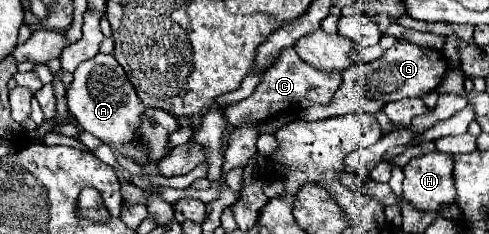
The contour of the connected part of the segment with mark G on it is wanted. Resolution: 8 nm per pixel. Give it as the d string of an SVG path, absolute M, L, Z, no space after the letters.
M400 37L400 43L390 47L380 59L346 69L342 73L342 85L336 91L334 99L328 105L308 107L302 113L302 119L304 121L322 121L322 119L330 119L330 117L338 117L338 115L346 115L346 113L354 113L354 111L366 111L366 113L376 115L382 109L366 109L366 99L390 103L390 101L398 101L398 99L406 99L406 97L422 97L438 87L446 69L448 69L448 63L438 51L416 47Z

